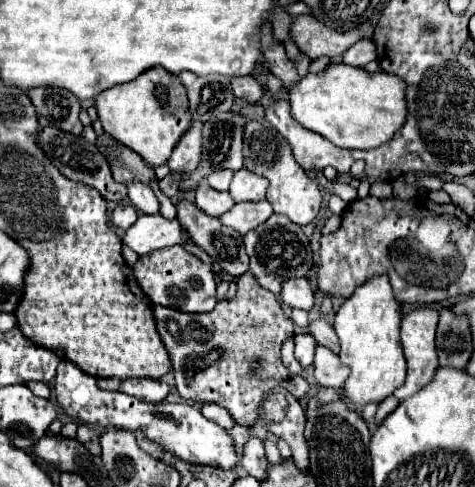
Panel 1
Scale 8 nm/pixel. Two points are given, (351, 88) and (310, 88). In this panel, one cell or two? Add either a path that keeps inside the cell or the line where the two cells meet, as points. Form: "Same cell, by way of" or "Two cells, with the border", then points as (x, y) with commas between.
Same cell, by way of (311, 86)

